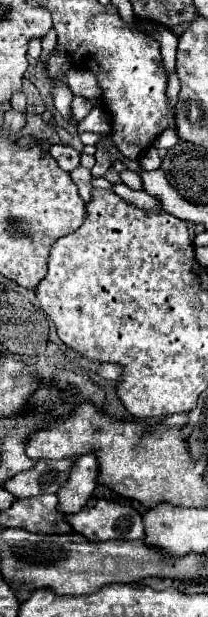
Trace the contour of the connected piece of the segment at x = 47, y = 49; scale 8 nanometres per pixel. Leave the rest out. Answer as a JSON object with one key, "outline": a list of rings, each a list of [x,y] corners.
{"outline":[[[52,28],[49,30],[49,32],[42,38],[42,55],[41,55],[41,61],[44,64],[44,68],[46,68],[46,57],[50,55],[52,52],[52,49],[54,49],[54,45],[57,41],[57,35],[55,30]]]}

